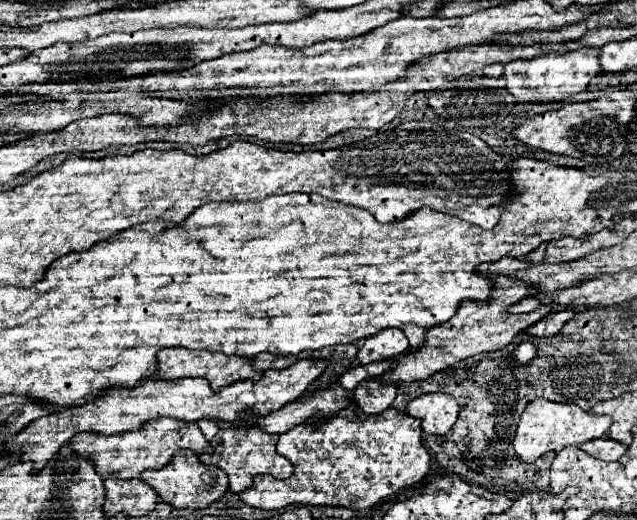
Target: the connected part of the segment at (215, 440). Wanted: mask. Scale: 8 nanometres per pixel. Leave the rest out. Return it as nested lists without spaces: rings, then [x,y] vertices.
[[[226,427],[220,429],[212,439],[212,453],[202,453],[200,459],[208,465],[216,465],[220,469],[224,469],[230,477],[230,491],[232,493],[242,493],[244,489],[248,489],[252,485],[252,479],[260,473],[264,475],[272,475],[276,479],[288,479],[294,471],[292,463],[276,453],[276,435],[268,435],[262,429],[254,429],[254,427]]]

